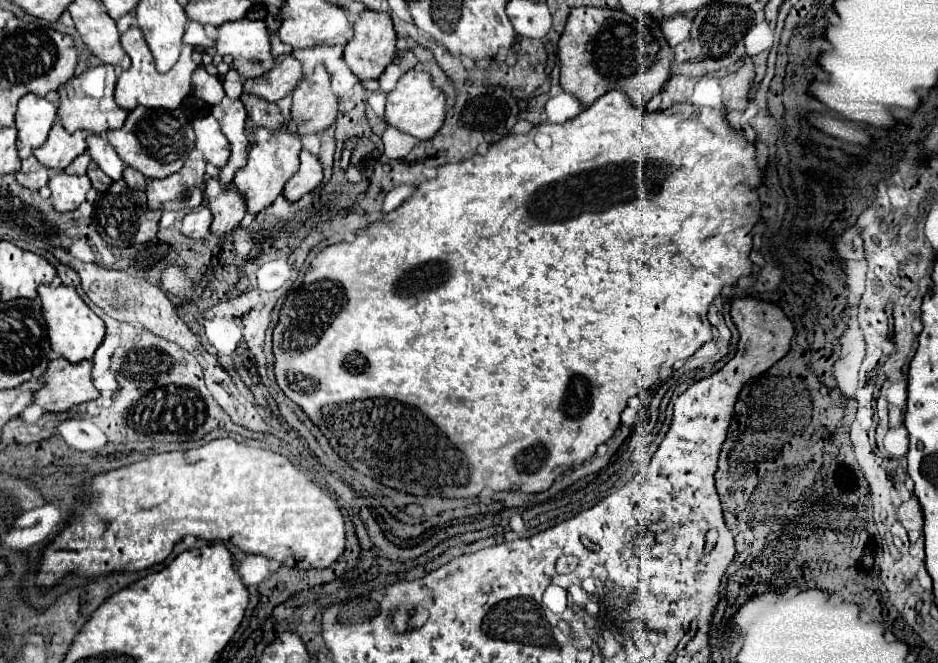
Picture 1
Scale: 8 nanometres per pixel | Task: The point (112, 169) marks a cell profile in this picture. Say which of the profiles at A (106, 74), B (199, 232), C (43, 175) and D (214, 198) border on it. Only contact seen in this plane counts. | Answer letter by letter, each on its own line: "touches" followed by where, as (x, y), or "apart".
A: touches (95, 133)
B: apart
C: apart
D: apart

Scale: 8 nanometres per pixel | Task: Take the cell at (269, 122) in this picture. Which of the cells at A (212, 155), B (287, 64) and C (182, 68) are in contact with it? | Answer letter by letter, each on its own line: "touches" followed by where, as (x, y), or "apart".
A: apart
B: touches (259, 98)
C: apart

